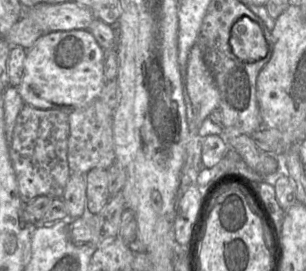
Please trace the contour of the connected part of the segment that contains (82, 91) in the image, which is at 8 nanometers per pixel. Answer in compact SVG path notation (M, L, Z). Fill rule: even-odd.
M87 29L43 33L34 45L27 49L23 79L16 89L24 104L38 109L82 109L99 98L106 83L103 69L104 50Z

